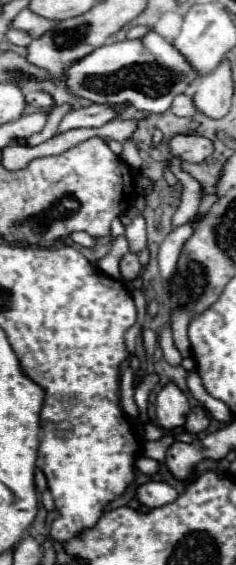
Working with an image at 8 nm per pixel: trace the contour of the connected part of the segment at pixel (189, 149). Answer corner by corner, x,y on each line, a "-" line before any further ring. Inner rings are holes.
176,135
170,141
170,149
174,155
192,161
192,163
202,163
214,149
210,139
204,139
200,135

